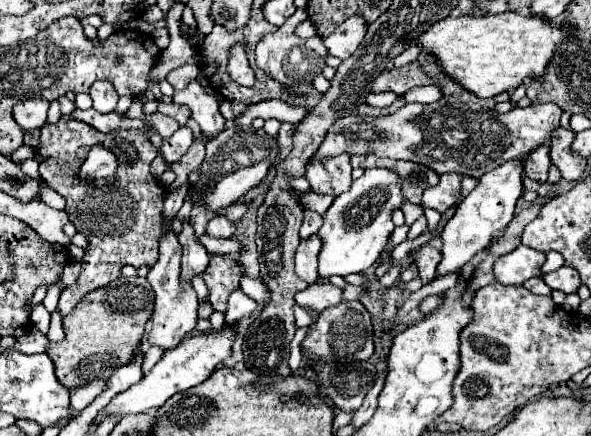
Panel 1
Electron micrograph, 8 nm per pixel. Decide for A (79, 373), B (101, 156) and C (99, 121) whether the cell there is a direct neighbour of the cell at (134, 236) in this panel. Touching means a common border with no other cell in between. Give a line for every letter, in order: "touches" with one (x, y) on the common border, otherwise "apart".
A: touches (87, 295)
B: touches (95, 179)
C: touches (87, 123)

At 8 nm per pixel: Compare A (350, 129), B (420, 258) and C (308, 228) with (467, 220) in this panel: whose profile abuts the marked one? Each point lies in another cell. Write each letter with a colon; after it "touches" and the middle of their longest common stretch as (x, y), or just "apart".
A: touches (501, 165)
B: touches (438, 264)
C: apart

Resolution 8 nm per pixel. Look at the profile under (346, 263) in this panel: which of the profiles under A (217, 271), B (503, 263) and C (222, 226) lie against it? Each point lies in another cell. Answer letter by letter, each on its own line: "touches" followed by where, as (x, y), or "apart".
A: apart
B: apart
C: apart

